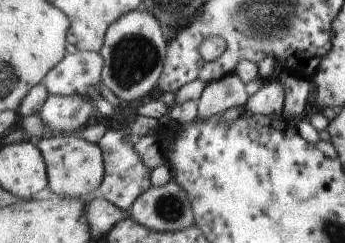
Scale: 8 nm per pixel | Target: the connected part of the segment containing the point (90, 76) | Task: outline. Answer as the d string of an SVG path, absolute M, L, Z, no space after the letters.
M77 49L74 54L65 54L65 59L59 62L47 75L43 83L47 86L50 94L70 96L81 94L89 98L89 87L102 83L102 71L104 68L103 57L99 52L88 52Z

